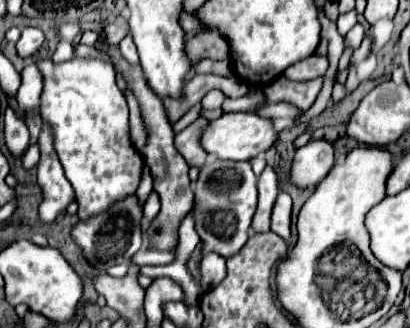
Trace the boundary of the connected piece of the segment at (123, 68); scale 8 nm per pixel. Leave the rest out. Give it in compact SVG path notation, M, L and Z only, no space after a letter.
M104 29L98 31L98 41L96 41L94 47L96 47L98 53L110 57L116 71L122 75L122 79L126 81L126 85L134 93L134 97L140 105L140 113L142 113L146 133L148 133L148 141L144 145L142 155L144 155L144 161L148 163L148 167L152 171L154 189L158 191L160 201L162 201L160 213L148 223L148 229L146 229L146 235L150 235L150 245L148 247L156 249L156 251L174 251L176 245L178 245L178 227L180 227L182 219L188 215L188 211L192 209L192 203L194 203L194 195L192 195L192 189L190 189L190 177L188 177L188 165L186 165L184 157L174 147L174 133L172 133L172 125L166 119L162 99L154 97L154 91L146 85L146 77L142 73L142 67L140 65L130 65L120 55L118 45L108 45L106 41L102 41L102 33L104 33Z

